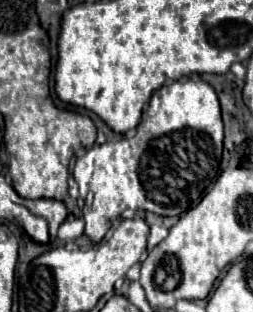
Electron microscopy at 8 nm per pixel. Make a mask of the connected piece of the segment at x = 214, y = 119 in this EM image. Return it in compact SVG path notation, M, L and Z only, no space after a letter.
M183 77L167 86L161 86L149 100L149 106L143 112L141 124L133 138L127 140L113 140L105 144L95 144L92 148L77 157L74 174L77 178L87 178L88 194L82 209L82 218L85 220L85 236L91 242L101 242L111 228L113 220L125 210L149 210L159 216L181 216L193 206L197 206L211 186L211 182L219 174L223 150L223 120L221 120L221 106L213 86L209 86L202 79L193 80Z

